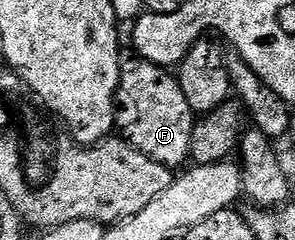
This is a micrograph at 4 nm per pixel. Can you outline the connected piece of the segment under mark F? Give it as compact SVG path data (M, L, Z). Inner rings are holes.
M134 51L124 52L119 59L121 93L135 108L135 122L126 134L129 144L167 169L179 171L188 164L191 155L191 136L197 115L189 107L185 91L181 91L178 76L169 70L157 63L149 63L149 59Z

